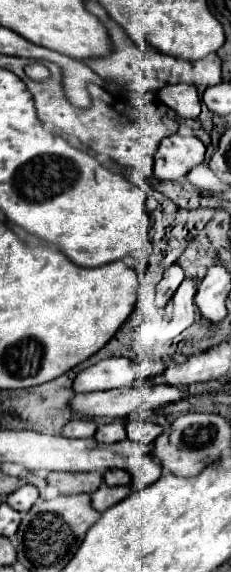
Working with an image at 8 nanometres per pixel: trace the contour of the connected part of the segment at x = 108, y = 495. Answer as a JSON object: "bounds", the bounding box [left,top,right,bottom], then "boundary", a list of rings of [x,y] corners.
{"bounds":[91,483,131,513],"boundary":[[[103,483],[103,485],[91,495],[91,499],[93,499],[93,507],[95,507],[97,511],[103,513],[103,511],[109,509],[111,505],[119,503],[121,499],[125,499],[129,493],[131,493],[129,487],[109,487],[109,485]]]}

